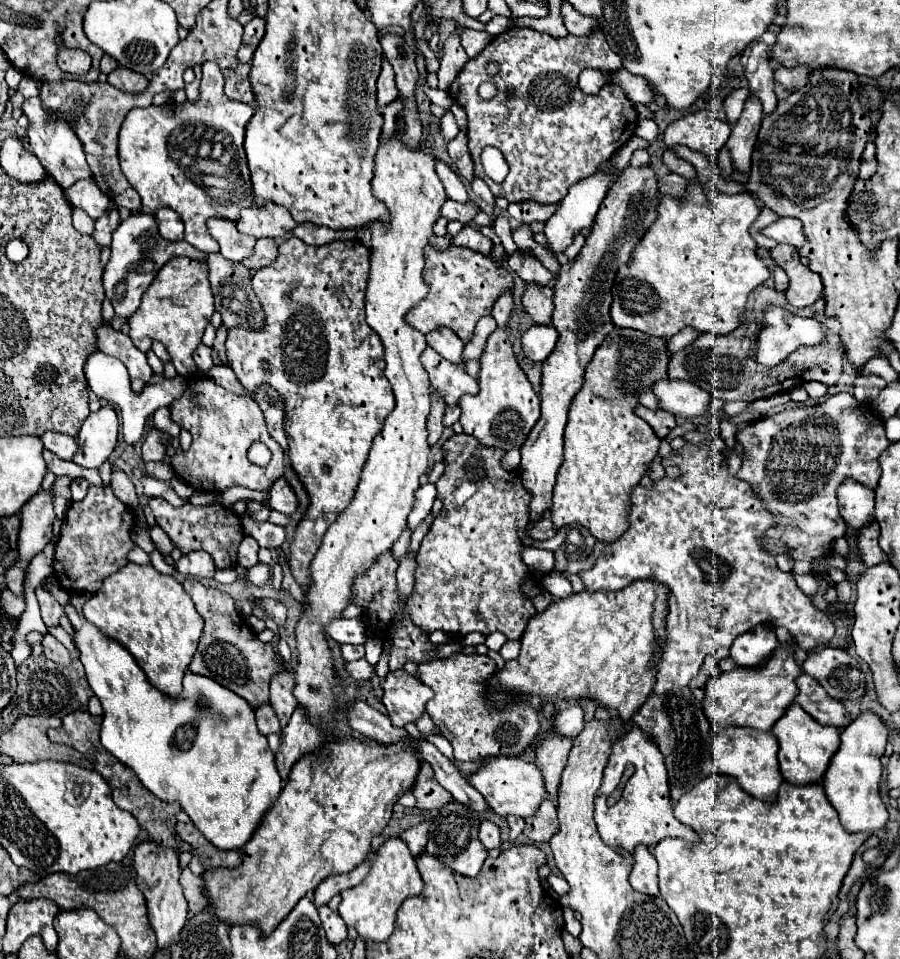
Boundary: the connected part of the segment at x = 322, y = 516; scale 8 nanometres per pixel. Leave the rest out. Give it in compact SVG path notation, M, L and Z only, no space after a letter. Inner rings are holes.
M289 238L279 246L279 256L267 266L267 268L259 268L253 276L251 276L251 286L255 296L261 302L261 308L265 312L265 326L261 330L253 330L253 328L231 328L229 330L229 338L227 338L227 358L229 358L229 366L233 368L233 372L237 374L239 382L250 392L257 390L263 383L271 385L285 400L285 434L289 440L289 460L295 468L295 472L299 474L301 482L305 484L309 498L311 498L311 506L305 514L305 518L299 522L297 530L295 530L295 538L291 544L291 558L289 558L289 566L291 566L291 574L295 576L295 580L299 582L299 586L303 588L303 584L307 584L307 564L311 562L311 556L315 554L315 548L319 548L319 540L323 538L323 532L327 532L327 528L335 522L335 516L339 516L339 512L349 504L353 492L355 492L355 484L359 482L359 472L367 460L369 448L371 448L371 440L375 438L375 434L383 428L383 418L391 414L393 406L395 406L395 398L391 392L391 384L387 380L385 372L385 360L383 360L383 344L381 340L375 336L375 332L371 332L371 328L367 328L367 322L363 320L363 288L367 286L367 272L369 272L369 248L363 246L359 240L335 240L323 246L309 246L299 238ZM261 360L267 360L271 364L271 370L265 372L261 368Z

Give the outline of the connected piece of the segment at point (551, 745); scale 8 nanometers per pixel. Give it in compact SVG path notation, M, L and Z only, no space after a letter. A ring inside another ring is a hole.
M551 736L551 738L543 740L543 744L539 744L539 754L535 756L535 764L539 764L539 768L545 774L545 784L547 784L549 796L557 796L561 772L567 764L569 752L571 752L571 740L567 740L567 738Z

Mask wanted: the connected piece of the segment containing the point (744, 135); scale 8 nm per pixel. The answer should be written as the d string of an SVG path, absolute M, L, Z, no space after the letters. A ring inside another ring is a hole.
M749 96L745 102L745 110L737 124L731 128L731 136L727 140L727 148L733 158L733 166L739 172L749 172L751 168L751 154L757 142L757 134L763 120L763 106L759 98Z

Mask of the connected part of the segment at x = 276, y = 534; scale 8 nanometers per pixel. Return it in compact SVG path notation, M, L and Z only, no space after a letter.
M243 514L241 522L243 522L245 534L253 536L259 542L259 546L269 548L269 550L279 550L283 546L283 542L285 542L285 528L283 526L277 526L269 520L257 522L249 514Z

